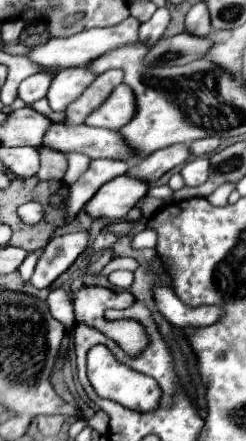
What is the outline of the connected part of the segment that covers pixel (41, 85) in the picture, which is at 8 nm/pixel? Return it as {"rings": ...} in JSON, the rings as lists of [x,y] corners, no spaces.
{"rings":[[[38,73],[38,75],[24,79],[18,87],[18,97],[26,101],[28,105],[32,105],[34,101],[46,97],[48,87],[52,85],[52,79],[54,79],[54,73]]]}

